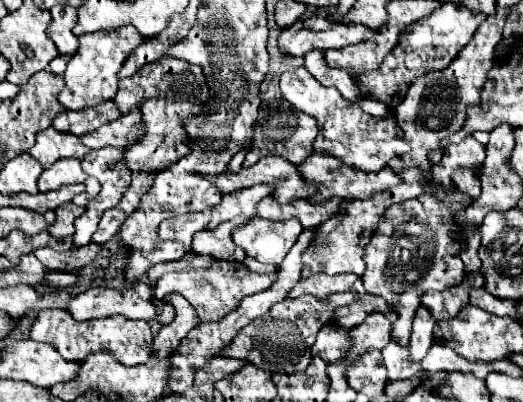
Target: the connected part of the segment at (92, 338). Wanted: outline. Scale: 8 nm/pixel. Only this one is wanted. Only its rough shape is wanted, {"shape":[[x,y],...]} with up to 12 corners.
{"shape":[[67,309],[39,311],[31,339],[81,361],[111,351],[139,365],[153,355],[147,321],[77,321]]}

